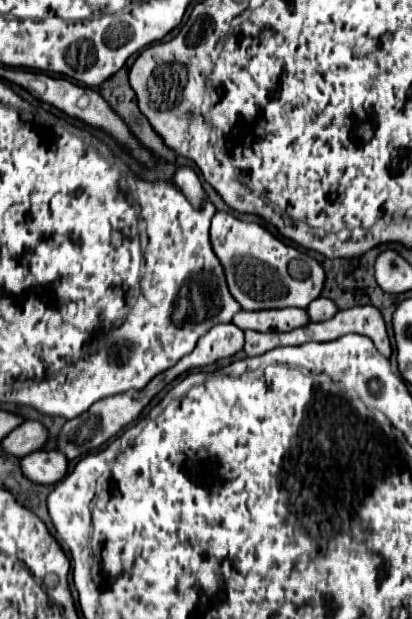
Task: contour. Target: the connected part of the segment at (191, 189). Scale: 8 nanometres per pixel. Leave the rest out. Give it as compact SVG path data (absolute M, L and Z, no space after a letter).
M187 165L177 167L177 171L173 175L173 181L187 197L193 197L193 201L201 201L201 197L205 197L205 191L199 183L199 177L191 167L187 167Z

